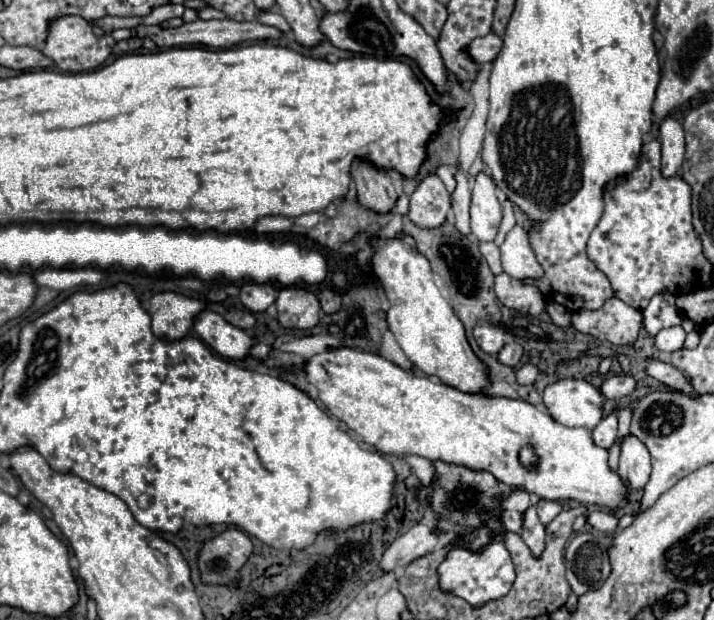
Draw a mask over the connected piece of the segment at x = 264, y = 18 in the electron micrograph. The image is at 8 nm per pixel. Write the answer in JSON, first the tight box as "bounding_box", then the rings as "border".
{"bounding_box":[257,11,289,33],"border":[[[263,11],[263,13],[259,13],[257,21],[259,21],[259,23],[263,23],[263,25],[277,27],[281,33],[287,33],[287,31],[289,31],[287,21],[285,21],[285,19],[283,19],[283,17],[281,17],[277,11]]]}

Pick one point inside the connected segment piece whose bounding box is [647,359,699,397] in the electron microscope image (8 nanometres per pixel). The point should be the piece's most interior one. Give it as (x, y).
(663, 372)

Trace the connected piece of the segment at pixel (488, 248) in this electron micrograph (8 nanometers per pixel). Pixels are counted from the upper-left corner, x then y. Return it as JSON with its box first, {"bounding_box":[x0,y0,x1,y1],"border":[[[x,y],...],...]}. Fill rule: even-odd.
{"bounding_box":[479,243,501,275],"border":[[[479,243],[479,247],[481,247],[481,253],[483,253],[483,257],[487,259],[487,263],[489,263],[489,267],[491,267],[491,271],[497,275],[497,273],[501,273],[501,263],[499,263],[499,247],[495,245],[495,243]]]}

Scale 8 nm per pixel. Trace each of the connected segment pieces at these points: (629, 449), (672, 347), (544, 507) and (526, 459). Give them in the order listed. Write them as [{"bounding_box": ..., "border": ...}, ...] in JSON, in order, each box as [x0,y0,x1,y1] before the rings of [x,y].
[{"bounding_box":[619,435,651,491],"border":[[[627,435],[621,445],[619,477],[629,491],[641,491],[651,475],[651,457],[647,447],[633,435]]]},{"bounding_box":[655,325,685,353],"border":[[[675,325],[655,335],[655,349],[663,353],[673,353],[683,347],[683,341],[685,341],[685,331],[681,325]]]},{"bounding_box":[537,501,561,527],"border":[[[539,501],[539,505],[537,505],[537,513],[539,513],[539,519],[541,519],[541,523],[547,527],[559,513],[561,513],[561,503],[557,503],[557,501]]]},{"bounding_box":[519,445,537,469],"border":[[[525,445],[525,447],[519,451],[519,461],[521,461],[521,465],[527,467],[527,469],[537,469],[537,455],[535,455],[533,447]]]}]

